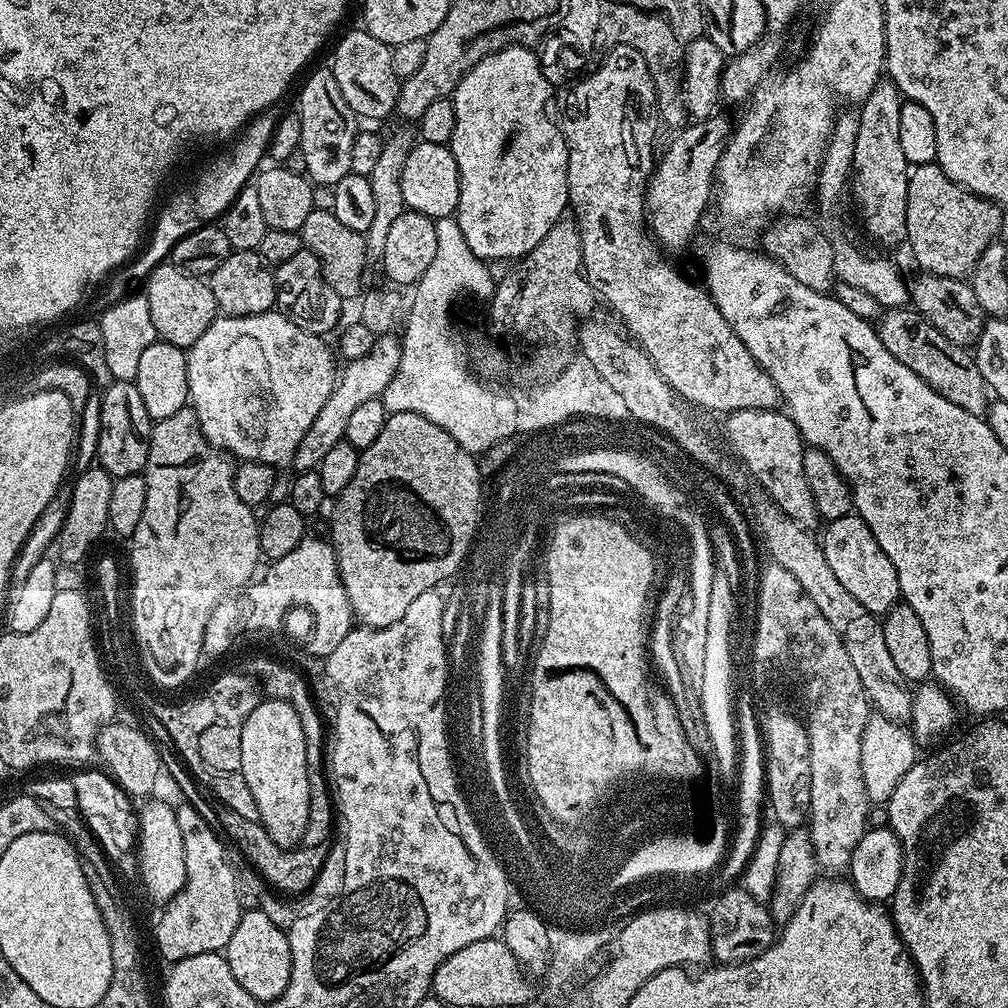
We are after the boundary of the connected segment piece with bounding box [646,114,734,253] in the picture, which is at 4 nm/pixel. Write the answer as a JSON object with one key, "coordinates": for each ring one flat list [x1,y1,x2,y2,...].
{"coordinates":[[713,114,707,120,692,122,679,129,664,157,661,160,659,157,648,181,646,220,656,243,669,253,682,251,695,238,700,219,708,208,708,199,711,196,713,199,716,170,728,147,728,137,734,131,727,118,720,115]]}

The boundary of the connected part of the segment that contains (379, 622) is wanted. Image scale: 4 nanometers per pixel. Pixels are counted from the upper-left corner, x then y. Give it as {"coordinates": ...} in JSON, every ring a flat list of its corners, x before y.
{"coordinates":[[393,412,389,415,382,434,378,434,378,438,374,438,374,442,370,442,370,446,366,446,360,452,358,470,354,470,354,478,350,478,346,490,342,490,339,496,335,497,333,504,336,505,332,508,330,543,336,551,342,586,346,590,346,598,350,598,353,617,366,628,385,628,398,622,398,618,402,618,402,614,410,610,410,605,414,603,414,598,418,598,418,594,433,591,437,586,447,582,451,576,459,573,465,566,464,550,468,541,476,538,476,531,481,527,482,509,481,500,477,495,477,467,473,453,462,450,462,446,458,446,458,442,454,442,454,438,446,434,446,430,434,426,434,422,418,414]]}

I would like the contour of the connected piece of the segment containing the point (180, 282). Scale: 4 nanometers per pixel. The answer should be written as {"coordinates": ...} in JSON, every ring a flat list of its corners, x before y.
{"coordinates":[[165,262,157,265,146,279,146,297,150,318,153,319,157,337,185,350,192,347,217,319,218,309,214,302,212,285,207,279,192,276,176,264]]}

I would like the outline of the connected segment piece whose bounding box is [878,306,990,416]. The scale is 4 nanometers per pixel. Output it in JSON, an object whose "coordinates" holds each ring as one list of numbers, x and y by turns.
{"coordinates":[[911,307,889,308,881,315,878,321,878,331,882,340,882,346,907,366,914,370,918,378,922,378,942,398,954,402,954,406,962,406,975,416,984,416,990,403,990,389,988,383,982,378,982,374,976,365,975,355,969,349,958,346,946,338,930,322,926,322,919,312]]}

